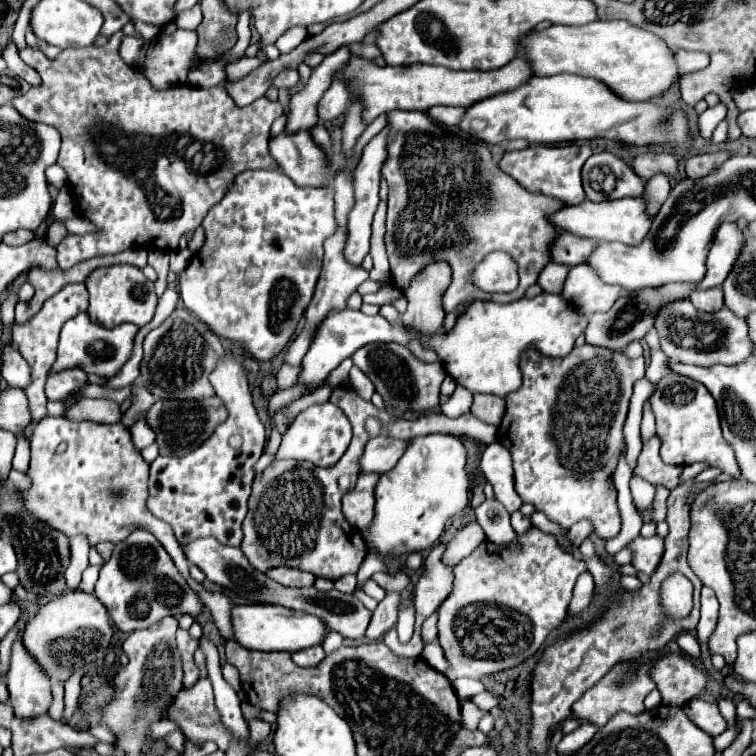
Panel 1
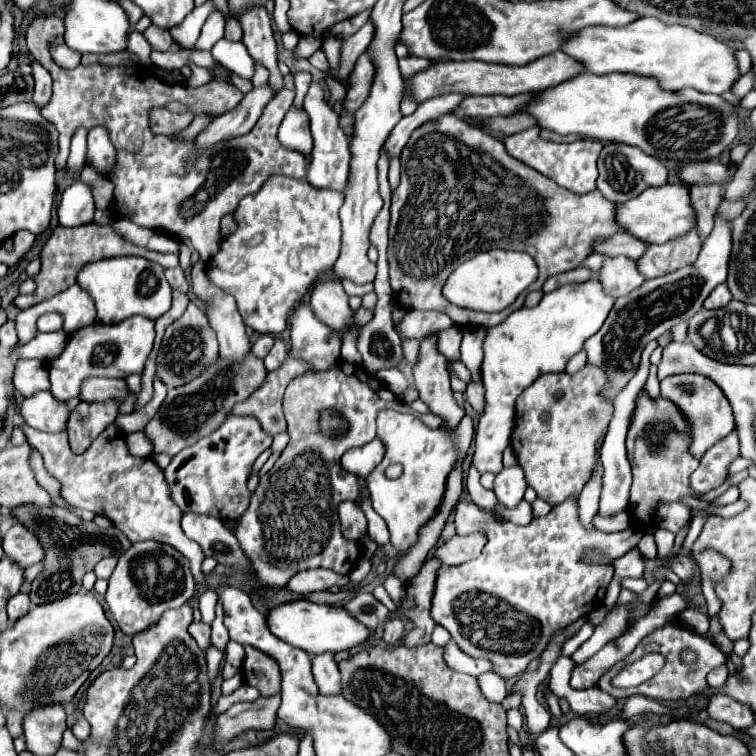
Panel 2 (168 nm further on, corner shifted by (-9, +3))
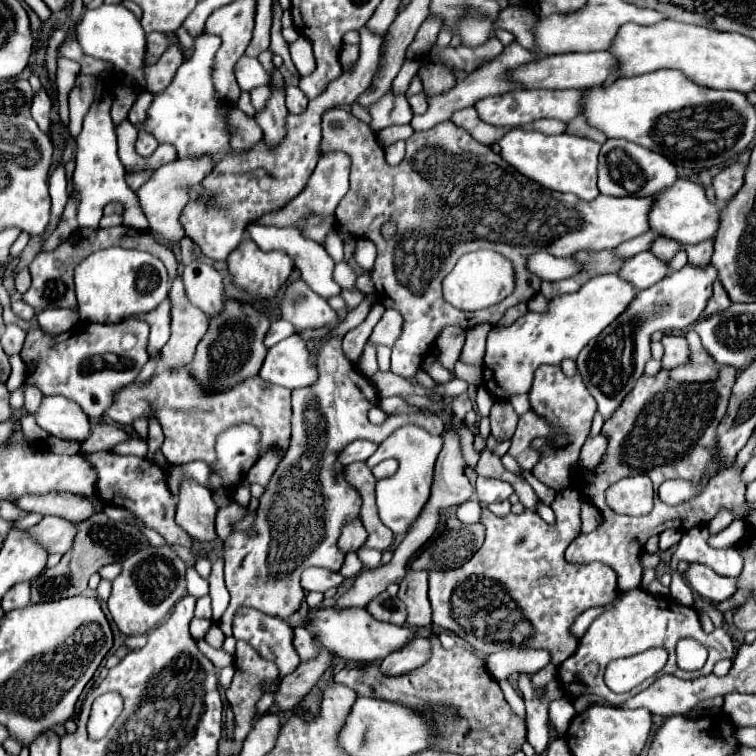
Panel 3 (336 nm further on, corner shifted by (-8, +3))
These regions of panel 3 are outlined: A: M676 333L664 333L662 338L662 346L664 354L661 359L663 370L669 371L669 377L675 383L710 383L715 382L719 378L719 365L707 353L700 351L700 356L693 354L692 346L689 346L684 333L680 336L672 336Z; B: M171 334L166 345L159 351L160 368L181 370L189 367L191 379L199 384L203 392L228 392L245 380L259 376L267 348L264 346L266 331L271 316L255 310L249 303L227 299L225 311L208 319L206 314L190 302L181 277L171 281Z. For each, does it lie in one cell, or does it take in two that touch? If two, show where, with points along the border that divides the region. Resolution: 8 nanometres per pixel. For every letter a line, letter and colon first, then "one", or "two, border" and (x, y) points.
A: two, border (692, 353), (691, 360), (688, 363), (674, 367), (669, 371)
B: two, border (209, 319), (207, 329), (197, 343), (194, 355), (188, 365)

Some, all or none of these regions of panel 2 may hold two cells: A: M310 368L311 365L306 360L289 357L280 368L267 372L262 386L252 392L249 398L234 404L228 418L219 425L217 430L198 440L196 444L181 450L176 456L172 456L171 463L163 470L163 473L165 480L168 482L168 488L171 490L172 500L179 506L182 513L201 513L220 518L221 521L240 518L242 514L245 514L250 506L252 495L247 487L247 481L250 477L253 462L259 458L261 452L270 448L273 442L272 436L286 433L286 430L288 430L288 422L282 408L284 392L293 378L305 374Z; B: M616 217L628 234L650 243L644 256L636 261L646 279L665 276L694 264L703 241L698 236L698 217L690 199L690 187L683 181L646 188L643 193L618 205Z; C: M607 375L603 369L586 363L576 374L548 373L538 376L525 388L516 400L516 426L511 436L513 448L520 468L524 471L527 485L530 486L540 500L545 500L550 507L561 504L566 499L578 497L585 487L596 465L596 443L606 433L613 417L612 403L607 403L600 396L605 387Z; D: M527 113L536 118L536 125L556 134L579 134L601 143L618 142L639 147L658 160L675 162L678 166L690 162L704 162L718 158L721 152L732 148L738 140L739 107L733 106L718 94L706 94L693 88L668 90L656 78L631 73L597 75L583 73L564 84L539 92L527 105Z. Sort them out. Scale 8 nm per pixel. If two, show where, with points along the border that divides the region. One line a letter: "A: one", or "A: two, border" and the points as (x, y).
A: two, border (229, 416), (231, 414), (251, 415), (260, 427), (271, 436)
B: two, border (696, 227), (684, 235), (667, 240), (662, 244), (650, 245)
C: one
D: one

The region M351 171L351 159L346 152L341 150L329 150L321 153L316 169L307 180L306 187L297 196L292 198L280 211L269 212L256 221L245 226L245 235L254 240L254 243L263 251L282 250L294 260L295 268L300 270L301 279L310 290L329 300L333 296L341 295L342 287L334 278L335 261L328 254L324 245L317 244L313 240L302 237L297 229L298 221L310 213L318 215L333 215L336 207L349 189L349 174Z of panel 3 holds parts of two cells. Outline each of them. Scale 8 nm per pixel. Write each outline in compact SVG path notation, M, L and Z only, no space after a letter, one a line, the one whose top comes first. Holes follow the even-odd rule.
M329 150L321 153L316 169L307 180L306 187L297 196L292 198L280 211L269 212L267 215L254 221L259 226L297 227L298 221L310 213L318 215L333 215L336 207L349 189L349 174L351 159L346 152Z
M255 222L245 226L245 235L254 240L254 243L263 251L282 250L294 260L295 268L300 270L301 279L310 290L329 300L333 296L341 295L342 287L336 283L334 278L335 261L328 254L324 245L317 244L313 240L302 237L297 227L259 226Z

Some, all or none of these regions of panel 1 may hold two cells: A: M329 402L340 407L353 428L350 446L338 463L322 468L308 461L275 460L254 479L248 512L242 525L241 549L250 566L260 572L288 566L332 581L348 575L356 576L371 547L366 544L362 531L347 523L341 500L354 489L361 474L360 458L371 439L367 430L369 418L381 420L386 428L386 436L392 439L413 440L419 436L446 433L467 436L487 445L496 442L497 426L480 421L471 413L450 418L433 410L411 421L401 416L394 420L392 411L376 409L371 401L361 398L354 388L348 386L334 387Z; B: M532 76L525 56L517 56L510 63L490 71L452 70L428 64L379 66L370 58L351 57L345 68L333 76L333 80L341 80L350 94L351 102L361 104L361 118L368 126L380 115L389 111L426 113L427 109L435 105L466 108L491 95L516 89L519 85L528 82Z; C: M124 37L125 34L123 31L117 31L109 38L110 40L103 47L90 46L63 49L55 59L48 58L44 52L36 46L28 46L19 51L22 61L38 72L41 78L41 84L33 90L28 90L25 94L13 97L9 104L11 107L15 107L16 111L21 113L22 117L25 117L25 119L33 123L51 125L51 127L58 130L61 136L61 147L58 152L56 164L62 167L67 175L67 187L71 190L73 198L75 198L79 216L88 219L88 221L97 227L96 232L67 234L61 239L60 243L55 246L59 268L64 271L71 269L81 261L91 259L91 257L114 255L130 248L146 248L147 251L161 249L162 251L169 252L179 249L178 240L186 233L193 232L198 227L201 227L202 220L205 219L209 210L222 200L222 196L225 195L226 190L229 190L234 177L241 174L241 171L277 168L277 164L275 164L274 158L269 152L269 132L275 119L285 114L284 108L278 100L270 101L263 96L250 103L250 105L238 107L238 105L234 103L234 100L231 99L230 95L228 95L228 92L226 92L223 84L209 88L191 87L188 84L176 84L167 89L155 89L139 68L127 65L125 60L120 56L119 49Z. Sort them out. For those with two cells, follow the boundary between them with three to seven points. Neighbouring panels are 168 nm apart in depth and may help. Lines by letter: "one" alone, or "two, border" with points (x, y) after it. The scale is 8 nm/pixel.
A: one
B: one
C: one

